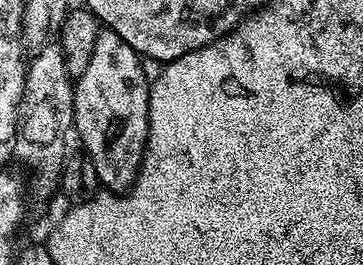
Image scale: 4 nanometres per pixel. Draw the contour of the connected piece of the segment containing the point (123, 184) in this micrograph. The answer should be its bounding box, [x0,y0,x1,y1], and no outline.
[73,28,149,194]

